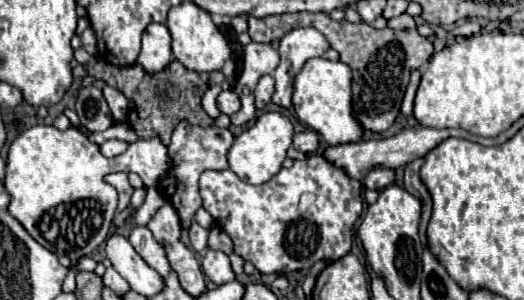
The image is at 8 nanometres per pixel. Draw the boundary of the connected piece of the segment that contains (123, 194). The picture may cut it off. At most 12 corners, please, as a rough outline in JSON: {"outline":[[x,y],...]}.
{"outline":[[125,172],[105,176],[119,192],[117,212],[129,206],[133,188]]}

